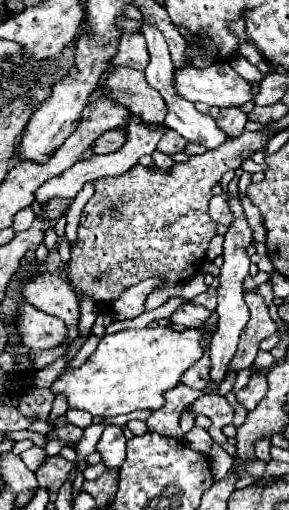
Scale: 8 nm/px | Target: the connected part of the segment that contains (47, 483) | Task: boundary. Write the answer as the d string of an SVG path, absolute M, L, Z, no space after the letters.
M53 455L41 463L41 467L35 471L35 477L39 481L39 487L47 491L59 491L59 487L69 479L73 469L75 463L63 459L61 455Z

